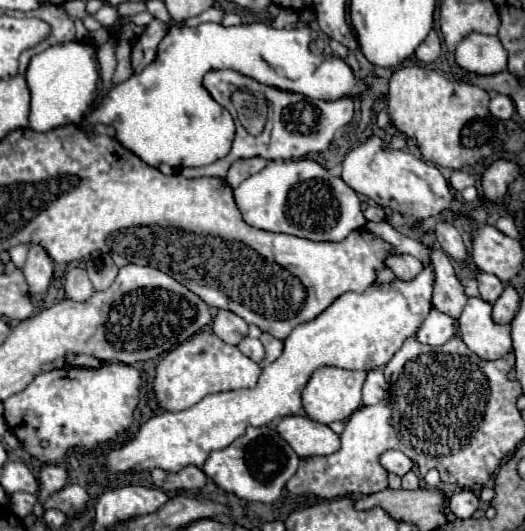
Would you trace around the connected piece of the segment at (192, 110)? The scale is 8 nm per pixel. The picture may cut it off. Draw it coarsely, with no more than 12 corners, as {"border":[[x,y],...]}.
{"border":[[174,23],[156,59],[86,121],[150,167],[210,165],[234,141],[202,84],[236,69],[264,85],[360,97],[314,31]]}

